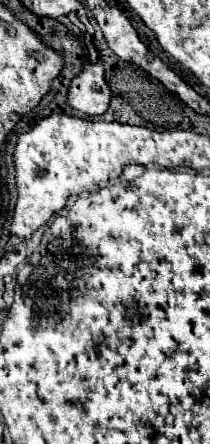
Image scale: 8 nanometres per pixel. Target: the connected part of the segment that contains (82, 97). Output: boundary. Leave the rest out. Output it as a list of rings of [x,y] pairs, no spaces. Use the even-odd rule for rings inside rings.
[[[86,64],[81,75],[71,81],[67,103],[85,115],[103,115],[111,101],[111,89],[103,81],[103,77],[105,77],[103,65]],[[99,87],[101,87],[101,109],[95,109],[95,95],[99,93]]]

